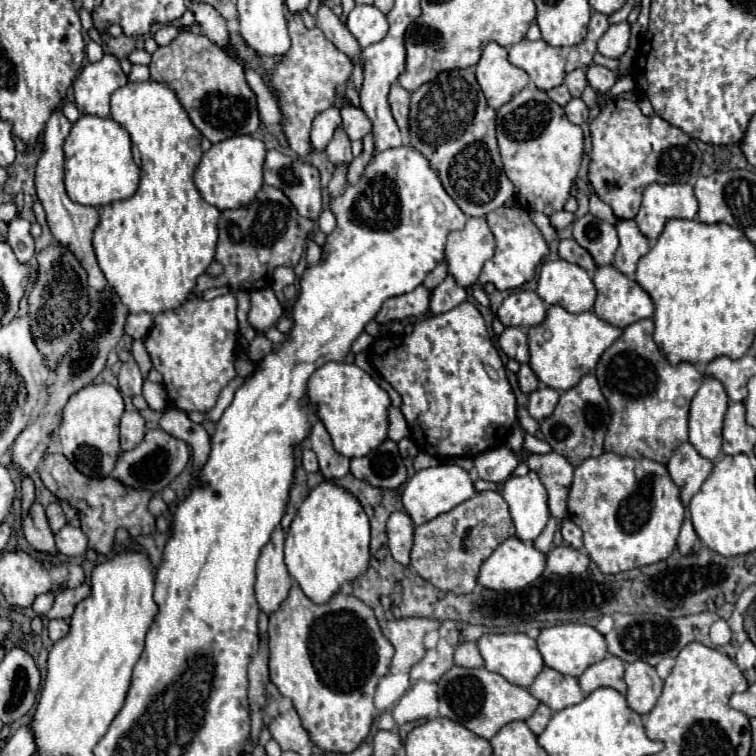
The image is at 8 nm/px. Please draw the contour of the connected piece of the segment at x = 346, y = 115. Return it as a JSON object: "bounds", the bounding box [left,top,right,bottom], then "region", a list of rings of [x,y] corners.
{"bounds":[342,107,372,141],"region":[[[356,107],[342,109],[342,121],[344,121],[344,129],[350,141],[362,139],[372,131],[372,123],[362,109],[356,109]]]}

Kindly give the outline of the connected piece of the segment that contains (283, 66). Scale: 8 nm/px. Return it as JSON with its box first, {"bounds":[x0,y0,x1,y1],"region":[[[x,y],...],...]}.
{"bounds":[270,15,352,157],"region":[[[292,15],[292,19],[288,21],[288,31],[292,47],[282,57],[276,71],[270,71],[270,75],[274,89],[282,93],[278,103],[284,115],[282,125],[288,137],[288,145],[298,157],[308,157],[314,151],[314,147],[310,145],[312,121],[318,113],[334,105],[336,87],[342,85],[352,75],[352,61],[342,51],[338,51],[318,27],[306,29],[300,15]]]}

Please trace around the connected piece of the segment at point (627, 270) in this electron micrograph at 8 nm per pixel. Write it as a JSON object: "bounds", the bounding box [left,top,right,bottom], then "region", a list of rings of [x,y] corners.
{"bounds":[612,219,650,277],"region":[[[632,219],[630,221],[618,221],[616,229],[618,229],[620,247],[614,255],[612,265],[620,273],[624,273],[626,277],[632,277],[636,271],[636,263],[640,261],[642,255],[648,253],[650,245],[648,245],[648,239],[640,233],[638,225]]]}

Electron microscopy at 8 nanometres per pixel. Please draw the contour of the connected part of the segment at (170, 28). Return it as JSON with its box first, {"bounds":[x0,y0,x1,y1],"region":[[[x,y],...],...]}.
{"bounds":[154,25,180,45],"region":[[[162,25],[156,33],[154,33],[154,39],[158,45],[168,45],[180,31],[174,27],[174,25]]]}

